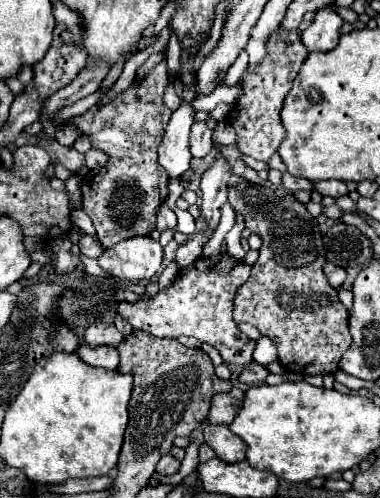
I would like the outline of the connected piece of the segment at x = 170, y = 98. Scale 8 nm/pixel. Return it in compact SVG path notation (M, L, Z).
M169 84L165 90L163 101L172 111L176 110L181 104L180 97L176 94L174 84Z

